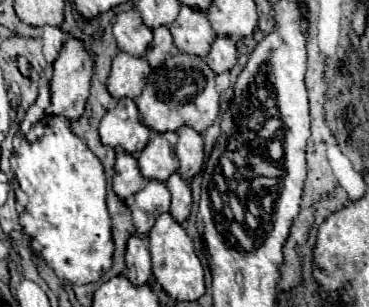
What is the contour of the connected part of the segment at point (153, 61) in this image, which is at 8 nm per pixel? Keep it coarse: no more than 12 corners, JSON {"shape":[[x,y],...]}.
{"shape":[[154,28],[146,60],[152,68],[174,52],[174,40],[168,28]]}

